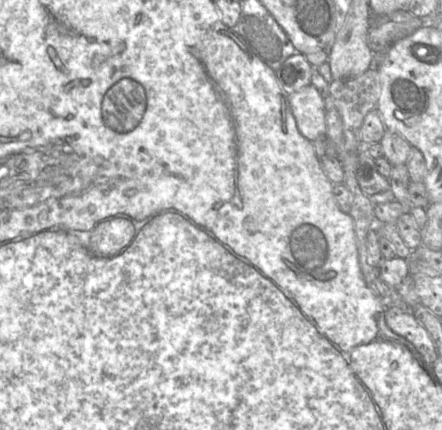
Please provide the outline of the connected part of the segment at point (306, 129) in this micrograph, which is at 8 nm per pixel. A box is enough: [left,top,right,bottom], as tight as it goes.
[288,85,327,142]

